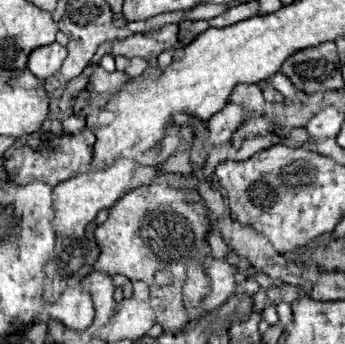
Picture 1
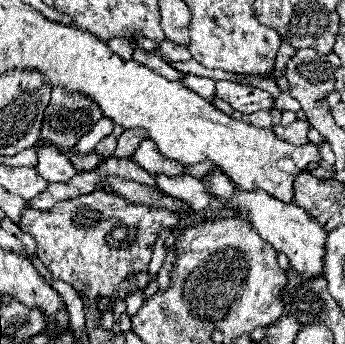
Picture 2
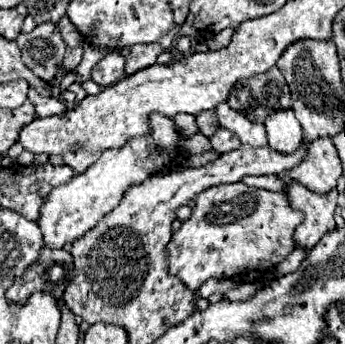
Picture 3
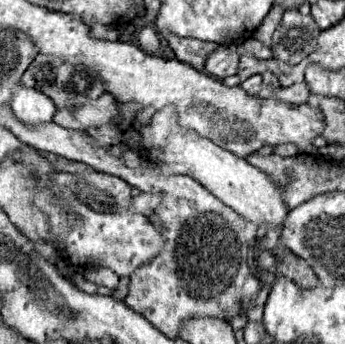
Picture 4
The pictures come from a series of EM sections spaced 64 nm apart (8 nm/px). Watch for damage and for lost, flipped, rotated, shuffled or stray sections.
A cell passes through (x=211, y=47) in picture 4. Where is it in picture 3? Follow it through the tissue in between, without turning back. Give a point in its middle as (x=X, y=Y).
(x=138, y=57)

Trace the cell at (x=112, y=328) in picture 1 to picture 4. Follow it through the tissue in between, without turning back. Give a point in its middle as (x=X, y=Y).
(x=211, y=338)

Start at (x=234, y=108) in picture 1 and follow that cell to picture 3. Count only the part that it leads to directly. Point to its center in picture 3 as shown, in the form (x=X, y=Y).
(x=185, y=122)

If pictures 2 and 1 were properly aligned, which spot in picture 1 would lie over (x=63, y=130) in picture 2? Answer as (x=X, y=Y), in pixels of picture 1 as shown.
(x=317, y=79)

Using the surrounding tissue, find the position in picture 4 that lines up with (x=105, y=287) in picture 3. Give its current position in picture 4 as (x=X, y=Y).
(x=217, y=280)

